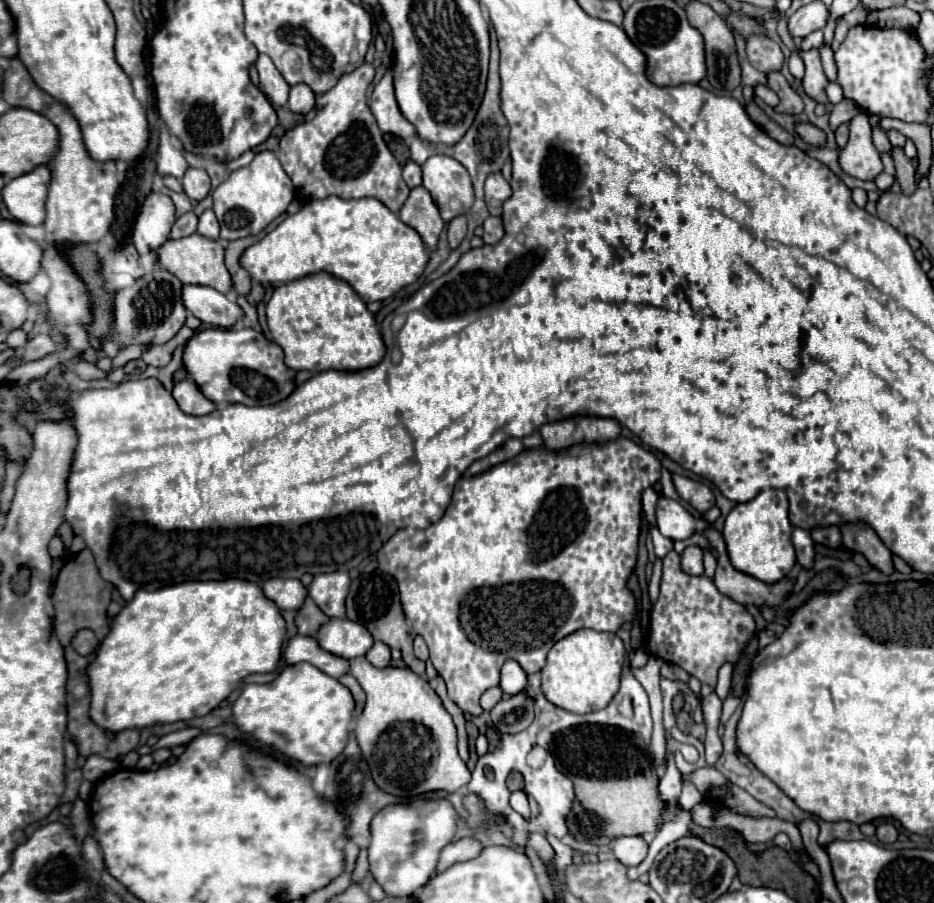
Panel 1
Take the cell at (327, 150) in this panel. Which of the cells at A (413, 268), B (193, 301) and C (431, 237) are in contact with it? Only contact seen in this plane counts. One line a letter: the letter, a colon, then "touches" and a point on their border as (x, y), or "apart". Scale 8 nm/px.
A: touches (355, 198)
B: apart
C: touches (405, 200)

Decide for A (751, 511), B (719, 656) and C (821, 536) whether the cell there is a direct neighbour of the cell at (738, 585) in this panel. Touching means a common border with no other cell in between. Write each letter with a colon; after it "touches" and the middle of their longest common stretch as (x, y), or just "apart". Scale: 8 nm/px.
A: touches (741, 570)
B: touches (727, 595)
C: apart

